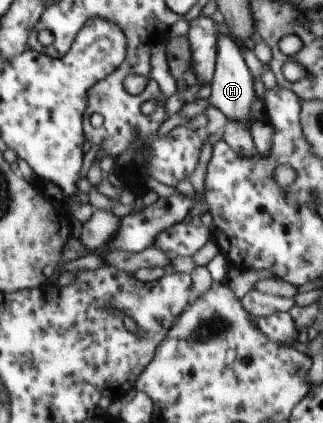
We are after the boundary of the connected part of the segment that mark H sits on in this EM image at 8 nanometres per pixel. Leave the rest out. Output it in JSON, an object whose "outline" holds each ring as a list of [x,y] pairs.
{"outline":[[[229,33],[218,34],[218,58],[211,84],[211,95],[207,100],[199,98],[193,103],[185,103],[179,112],[181,116],[191,120],[197,114],[203,113],[210,104],[213,104],[227,116],[228,120],[243,121],[249,125],[248,118],[251,114],[251,104],[253,104],[256,94],[253,89],[252,72],[245,62],[243,49],[244,45],[229,36]]]}

